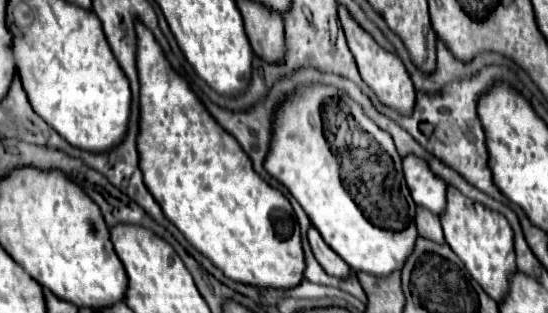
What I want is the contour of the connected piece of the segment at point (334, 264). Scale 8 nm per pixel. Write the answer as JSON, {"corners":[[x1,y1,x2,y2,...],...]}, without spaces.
{"corners":[[315,226,309,228,307,238,309,238,311,250,313,250,317,262,323,266,323,270,325,270,327,274,339,276,339,278,349,276,349,266,343,262,343,258,341,258,339,254,335,254,335,252,323,242,323,238,321,238,321,234,319,234,319,230,317,230]]}

